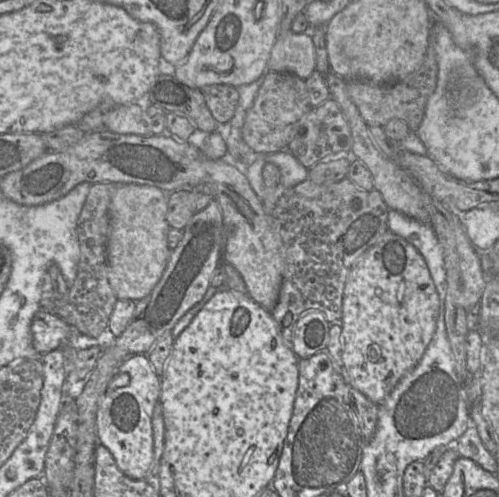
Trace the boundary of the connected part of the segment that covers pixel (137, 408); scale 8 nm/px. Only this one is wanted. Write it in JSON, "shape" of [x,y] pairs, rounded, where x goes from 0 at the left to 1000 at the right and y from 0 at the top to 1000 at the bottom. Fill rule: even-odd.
{"shape":[[[295,712],[257,716],[220,755],[210,791],[198,805],[194,827],[196,889],[224,913],[236,942],[259,962],[281,966],[293,960],[309,922],[305,835],[315,809],[323,809],[323,759],[309,746]]]}

